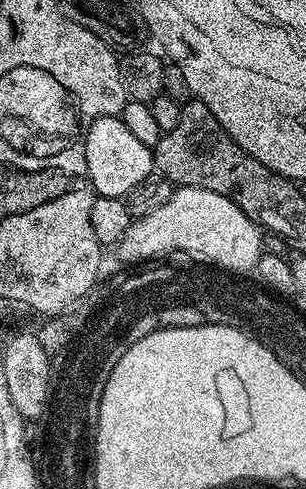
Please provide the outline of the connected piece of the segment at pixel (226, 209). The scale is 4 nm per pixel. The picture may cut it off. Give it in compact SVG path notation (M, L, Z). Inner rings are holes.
M178 187L171 198L163 202L163 206L155 206L151 214L136 217L130 223L115 252L122 256L122 261L128 262L132 257L159 255L170 248L188 248L208 259L232 268L242 268L244 273L248 273L256 269L257 259L262 254L261 235L262 229L223 194L202 188Z

